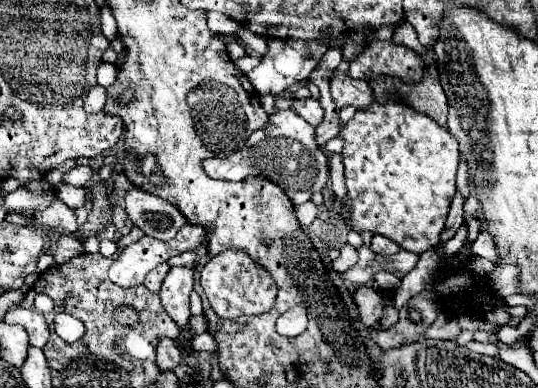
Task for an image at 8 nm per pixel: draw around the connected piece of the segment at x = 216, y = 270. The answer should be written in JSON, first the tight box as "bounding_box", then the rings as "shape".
{"bounding_box":[202,249,276,319],"shape":[[[226,249],[212,257],[204,269],[202,269],[202,289],[216,311],[216,315],[224,319],[236,319],[240,315],[262,315],[272,309],[274,299],[276,299],[276,287],[274,279],[270,279],[268,271],[262,271],[258,263],[248,259],[244,251],[234,251]]]}

